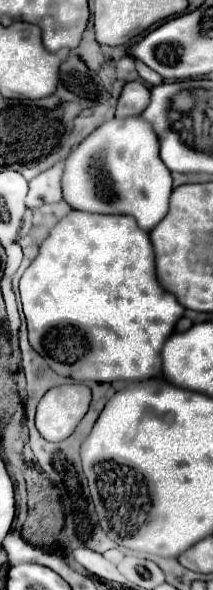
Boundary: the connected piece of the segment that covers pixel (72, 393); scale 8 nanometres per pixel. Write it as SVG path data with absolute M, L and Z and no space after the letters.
M83 384L51 388L37 406L37 430L49 442L61 442L73 434L91 404L91 390Z

